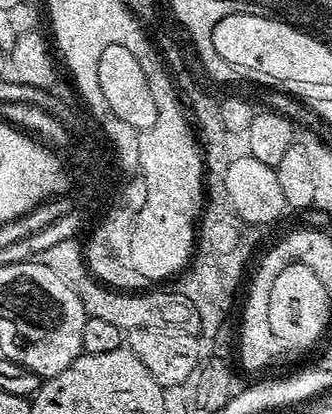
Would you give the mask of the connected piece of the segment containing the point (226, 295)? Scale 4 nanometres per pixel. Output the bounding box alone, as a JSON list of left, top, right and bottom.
[179,207,258,337]

